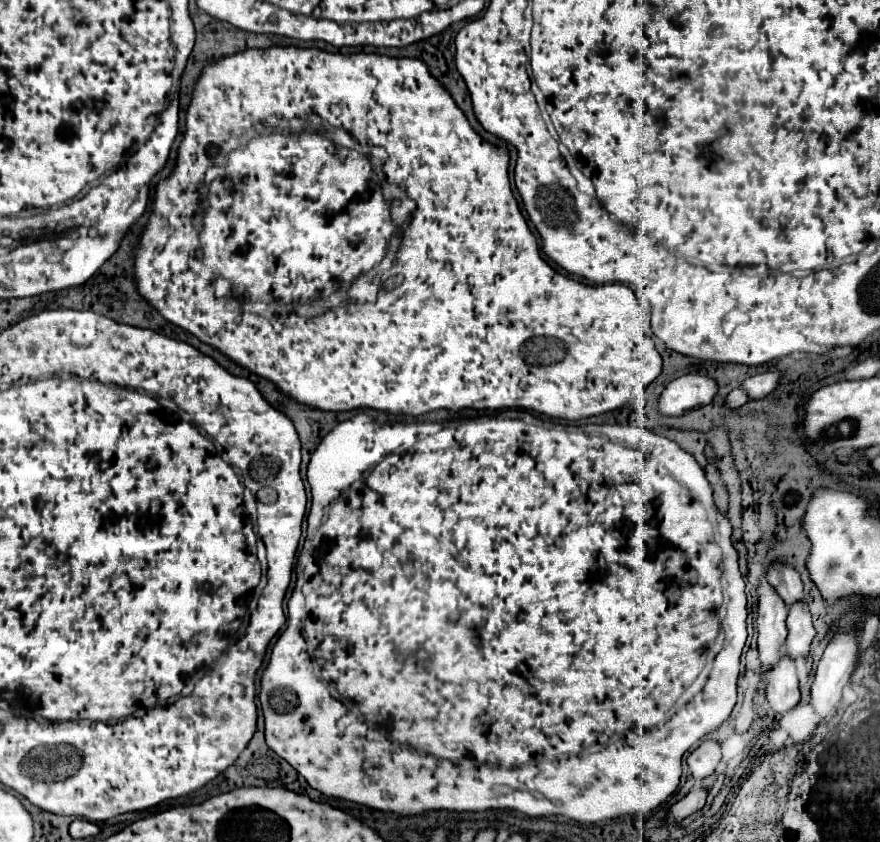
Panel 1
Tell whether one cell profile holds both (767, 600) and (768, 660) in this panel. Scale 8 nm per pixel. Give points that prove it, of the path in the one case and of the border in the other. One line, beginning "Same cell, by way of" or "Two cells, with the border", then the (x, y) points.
Same cell, by way of (769, 630)

